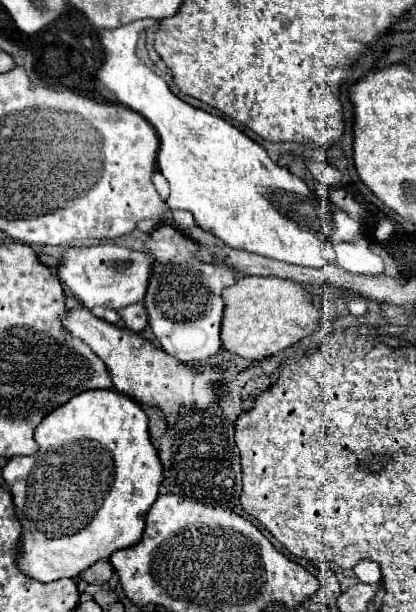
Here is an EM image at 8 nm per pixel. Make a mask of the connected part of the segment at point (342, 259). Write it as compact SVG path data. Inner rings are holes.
M145 19L99 31L105 53L99 81L121 105L137 111L155 127L161 139L159 171L171 185L167 205L191 211L197 227L235 249L319 269L323 263L315 259L315 253L305 253L305 237L317 235L329 241L337 255L337 267L355 275L381 275L383 259L371 251L371 241L359 221L351 219L331 199L311 193L307 185L303 187L299 177L273 163L267 151L237 127L175 97L167 83L135 55L139 33L153 23L155 19Z

